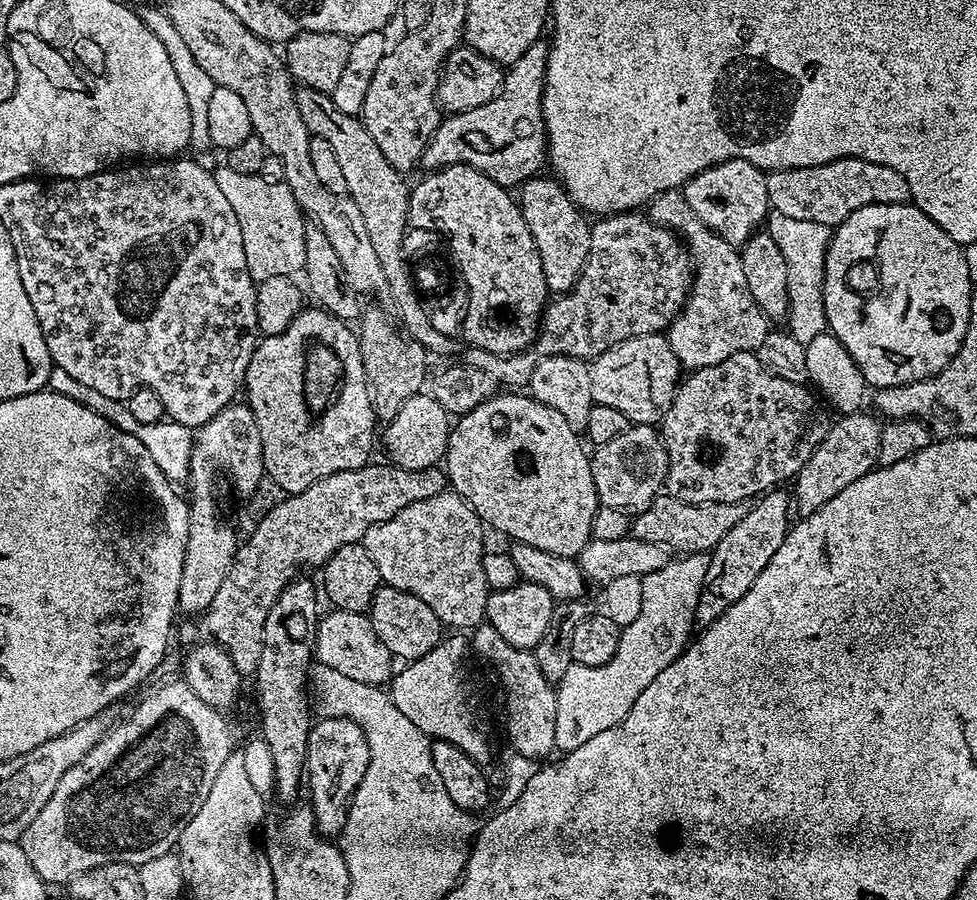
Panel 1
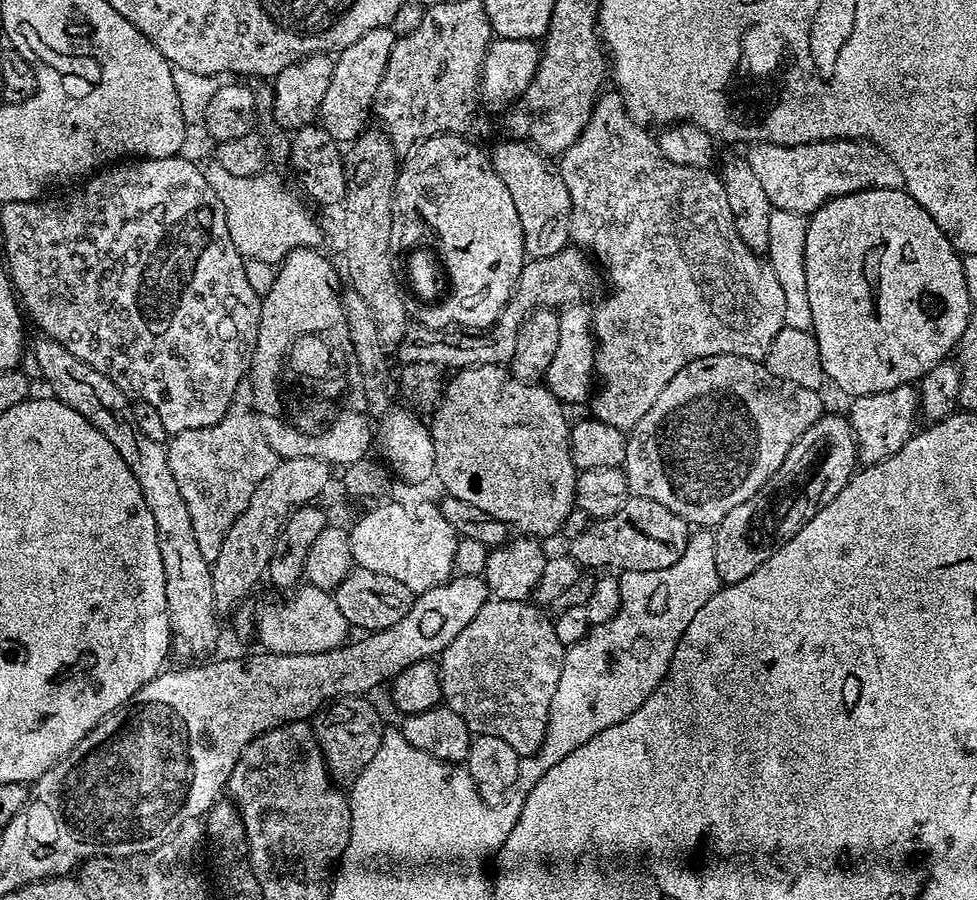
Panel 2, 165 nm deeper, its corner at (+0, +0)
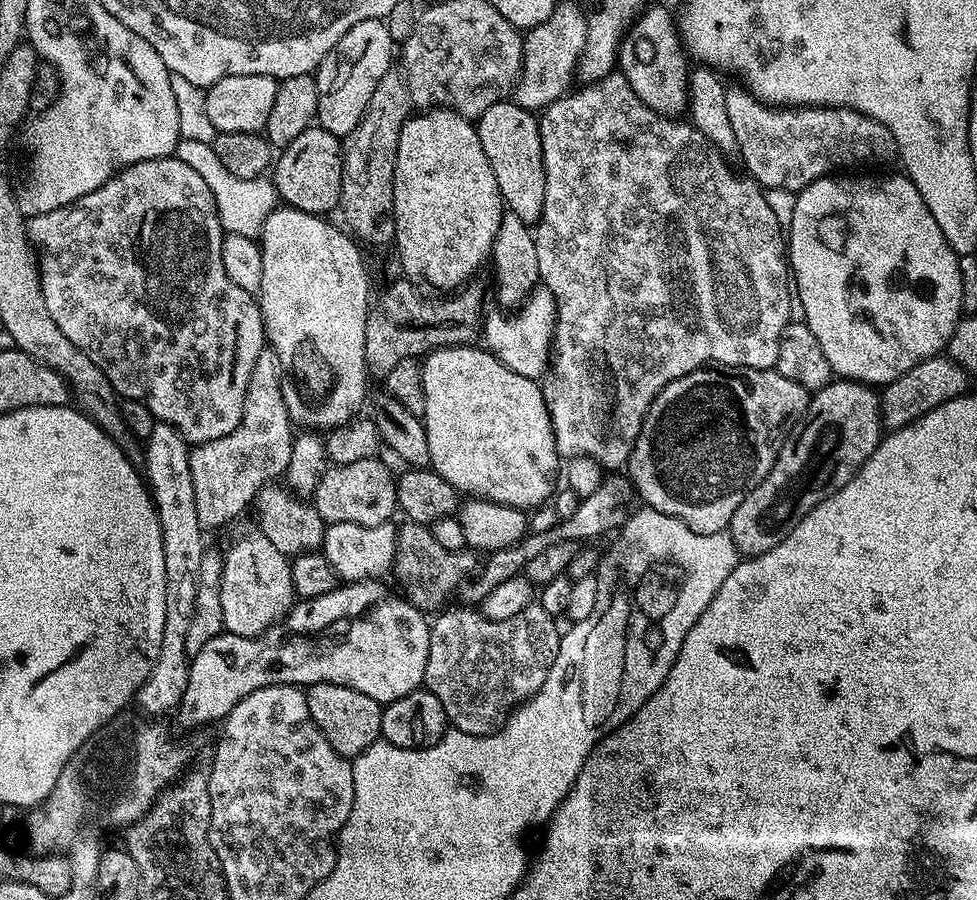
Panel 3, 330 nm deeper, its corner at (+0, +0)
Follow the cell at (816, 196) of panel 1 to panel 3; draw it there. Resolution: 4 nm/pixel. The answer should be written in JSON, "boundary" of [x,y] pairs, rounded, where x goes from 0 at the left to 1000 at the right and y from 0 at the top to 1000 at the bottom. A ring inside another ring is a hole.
{"boundary":[[[756,96],[743,97],[743,123],[747,126],[747,140],[751,143],[751,153],[755,166],[755,173],[762,177],[765,194],[769,196],[779,209],[799,209],[800,211],[809,211],[816,214],[821,212],[825,207],[829,207],[829,202],[833,202],[837,198],[855,192],[857,189],[876,189],[879,182],[909,182],[912,178],[918,177],[919,170],[917,159],[915,158],[915,149],[911,149],[911,144],[907,144],[907,140],[903,140],[903,136],[899,136],[895,131],[890,131],[886,127],[882,127],[878,122],[870,120],[813,120],[810,118],[791,118],[783,116],[776,107],[770,106],[765,97]]]}

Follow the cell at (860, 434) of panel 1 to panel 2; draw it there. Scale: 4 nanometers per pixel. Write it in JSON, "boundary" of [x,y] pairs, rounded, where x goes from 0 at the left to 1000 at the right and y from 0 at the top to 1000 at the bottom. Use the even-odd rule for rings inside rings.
{"boundary":[[[924,427],[915,429],[915,433],[878,440],[869,449],[872,450],[866,454],[866,461],[876,484],[876,501],[881,517],[898,516],[911,509],[939,479],[942,441],[934,428]]]}

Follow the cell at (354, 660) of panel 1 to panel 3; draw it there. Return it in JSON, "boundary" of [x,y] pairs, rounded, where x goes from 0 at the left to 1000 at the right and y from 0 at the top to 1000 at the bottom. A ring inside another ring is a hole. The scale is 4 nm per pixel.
{"boundary":[[[265,589],[242,600],[227,618],[227,687],[229,701],[245,707],[268,707],[279,693],[295,683],[301,670],[299,631],[296,619],[289,617]]]}

